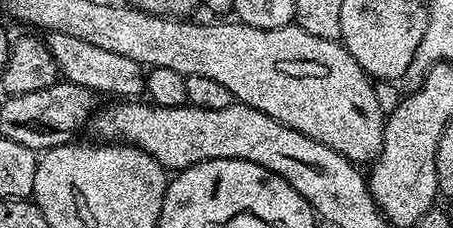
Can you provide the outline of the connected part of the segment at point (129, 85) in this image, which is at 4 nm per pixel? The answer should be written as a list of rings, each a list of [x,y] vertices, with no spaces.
[[[48,32],[44,36],[47,49],[55,63],[60,78],[77,87],[86,87],[98,96],[117,95],[118,100],[133,101],[146,94],[145,76],[142,64],[131,61],[131,57],[123,57],[120,53],[111,53],[107,49],[99,49],[99,45],[91,45],[91,41],[79,41],[79,37],[70,37],[68,33]]]

